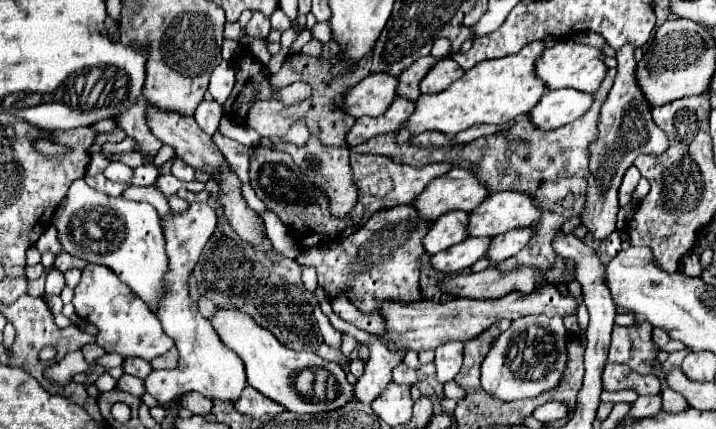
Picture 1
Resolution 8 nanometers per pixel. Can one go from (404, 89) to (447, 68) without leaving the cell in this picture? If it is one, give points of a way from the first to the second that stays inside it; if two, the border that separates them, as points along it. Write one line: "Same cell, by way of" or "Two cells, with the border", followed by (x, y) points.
Two cells, with the border (421, 94), (420, 83), (422, 82), (422, 79), (432, 70), (432, 67), (435, 67), (436, 63), (438, 63), (438, 61), (441, 61), (444, 57)

